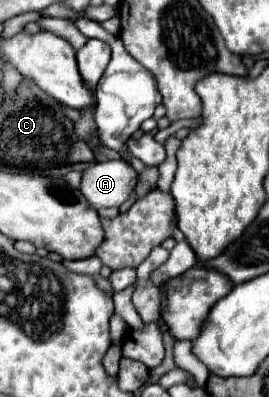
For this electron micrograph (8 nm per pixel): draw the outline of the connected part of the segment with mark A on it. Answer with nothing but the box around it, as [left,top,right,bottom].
[81,160,137,210]

